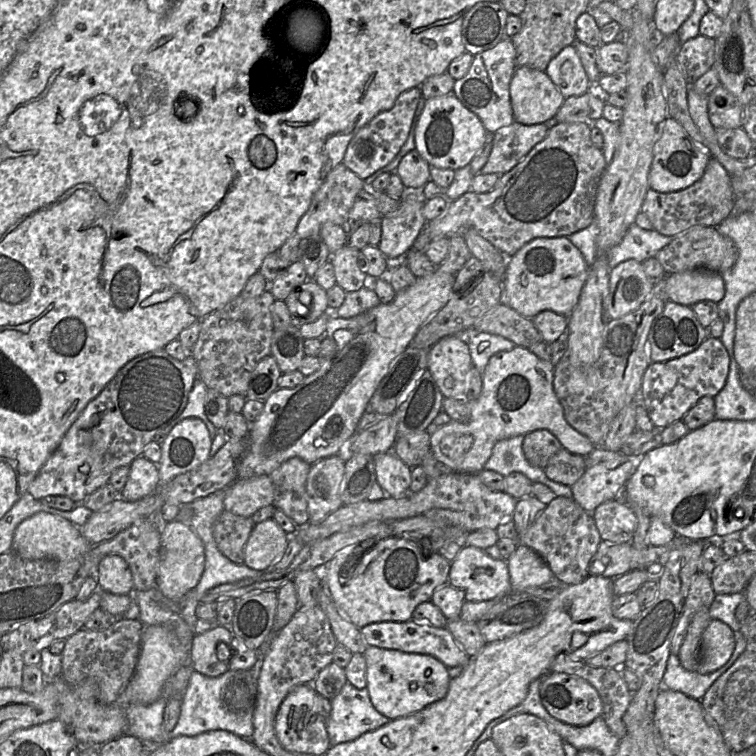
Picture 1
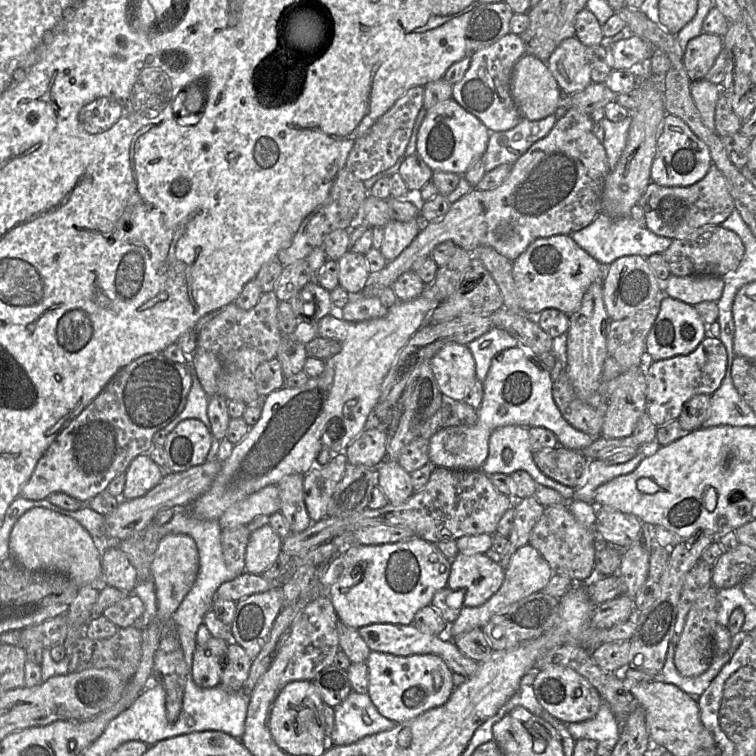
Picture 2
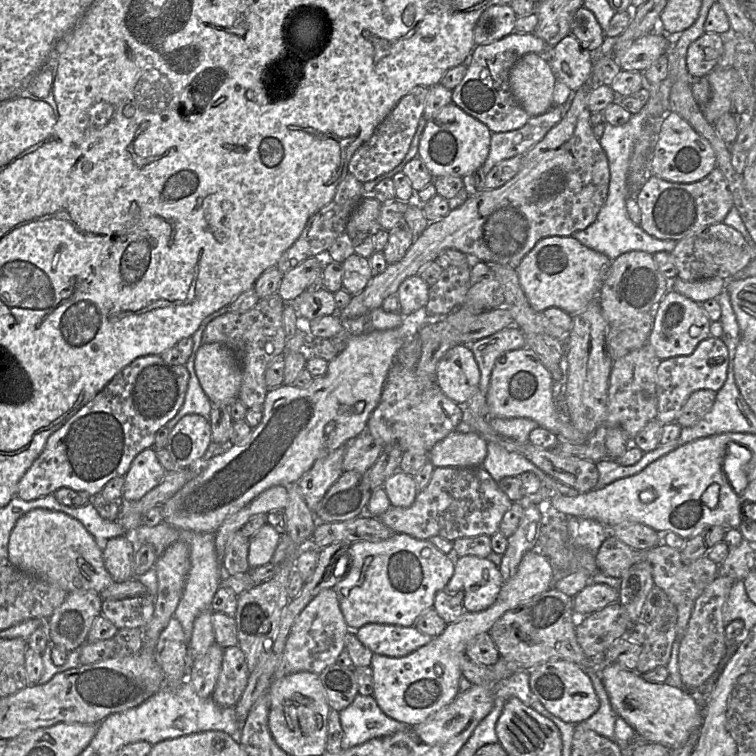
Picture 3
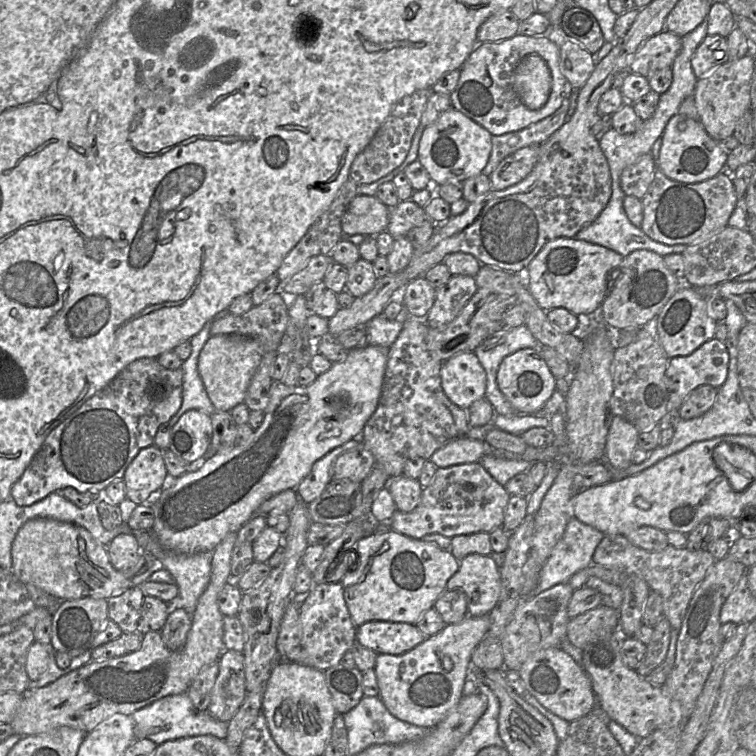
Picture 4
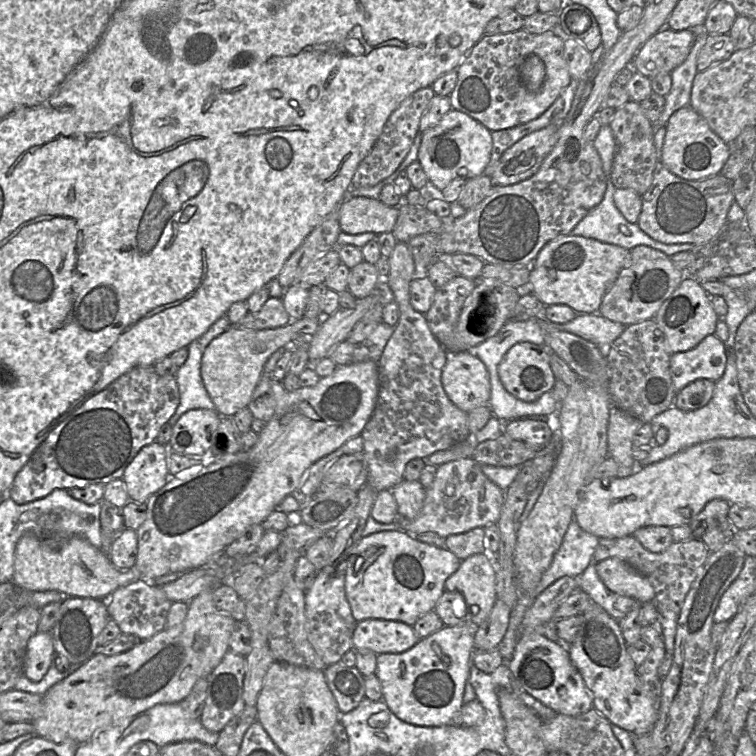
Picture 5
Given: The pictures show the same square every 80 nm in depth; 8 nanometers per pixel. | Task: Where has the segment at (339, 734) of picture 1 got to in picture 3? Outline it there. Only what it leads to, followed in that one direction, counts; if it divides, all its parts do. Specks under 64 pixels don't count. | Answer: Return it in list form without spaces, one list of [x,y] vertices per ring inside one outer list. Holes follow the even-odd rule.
[[[358,694],[347,708],[339,712],[339,715],[343,729],[342,750],[409,728],[407,724],[387,716],[379,708],[373,695]]]

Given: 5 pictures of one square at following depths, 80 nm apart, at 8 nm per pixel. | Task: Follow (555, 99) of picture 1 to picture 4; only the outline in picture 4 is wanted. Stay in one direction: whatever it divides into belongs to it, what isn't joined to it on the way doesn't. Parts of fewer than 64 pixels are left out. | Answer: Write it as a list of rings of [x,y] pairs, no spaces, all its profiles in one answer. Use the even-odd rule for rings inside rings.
[[[528,55],[516,66],[513,87],[527,108],[537,110],[543,107],[549,98],[551,86],[551,72],[541,56]]]

